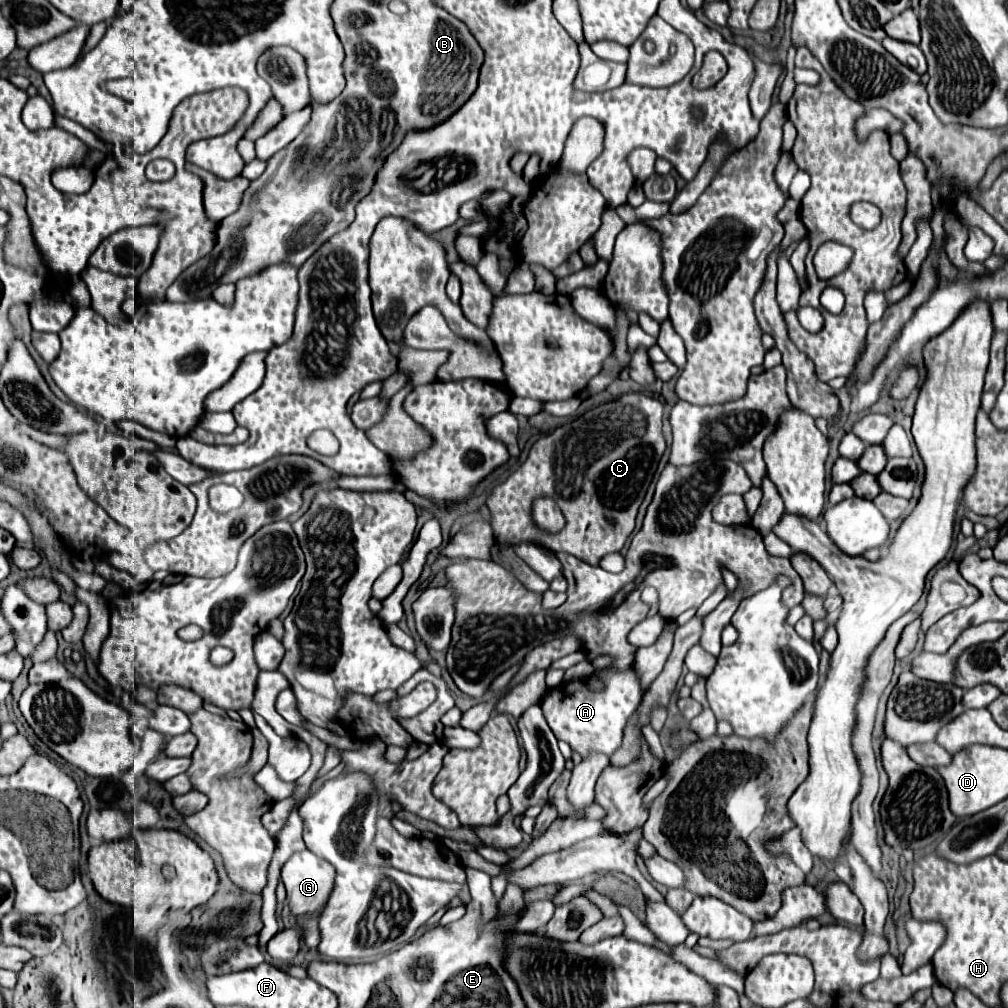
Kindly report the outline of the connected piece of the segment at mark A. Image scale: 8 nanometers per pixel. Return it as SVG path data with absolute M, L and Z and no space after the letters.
M633 668L627 672L603 672L603 678L605 690L601 692L591 692L583 682L573 682L571 694L559 698L559 692L567 692L563 686L559 686L553 688L541 702L549 728L555 732L557 738L567 740L567 744L581 756L585 756L589 750L613 754L617 746L621 746L623 730L629 716L637 710L641 702L641 686Z

